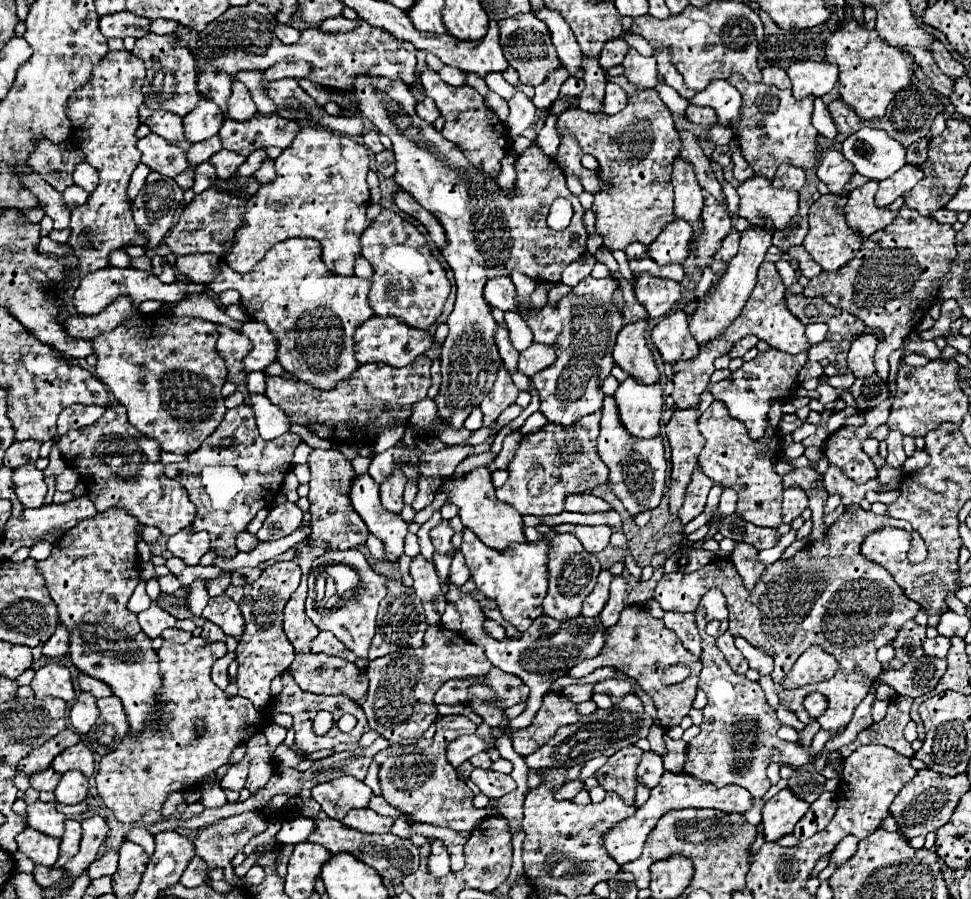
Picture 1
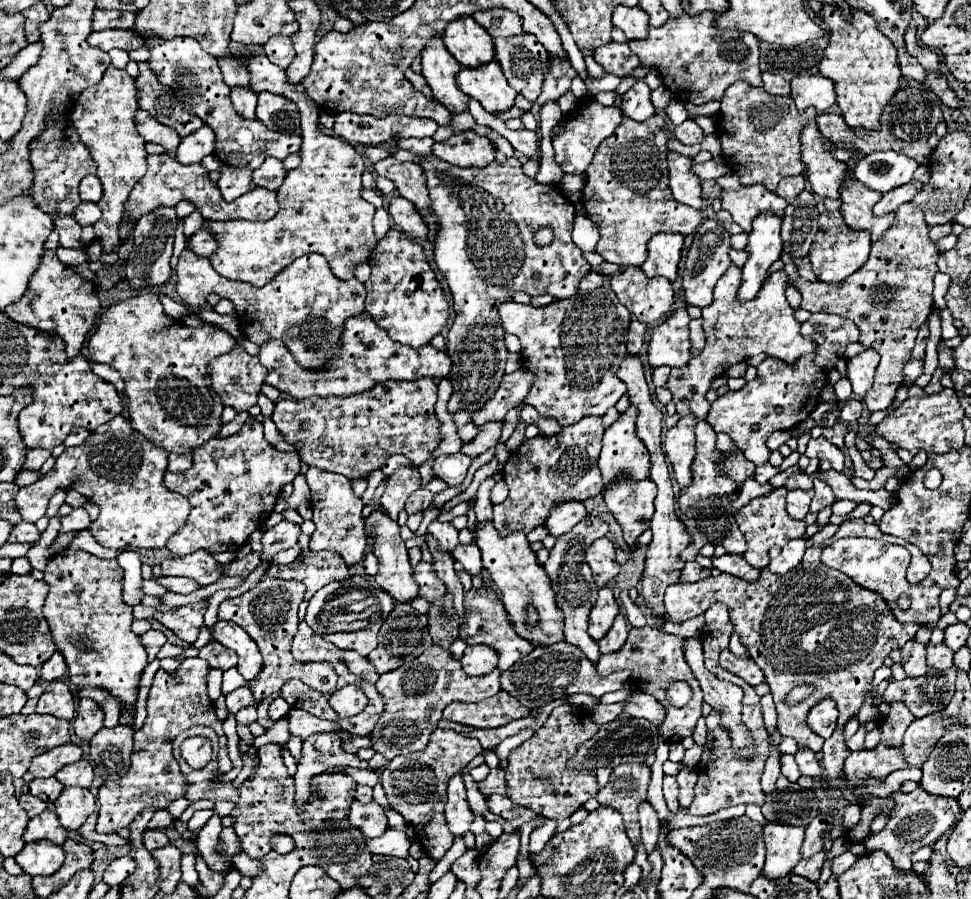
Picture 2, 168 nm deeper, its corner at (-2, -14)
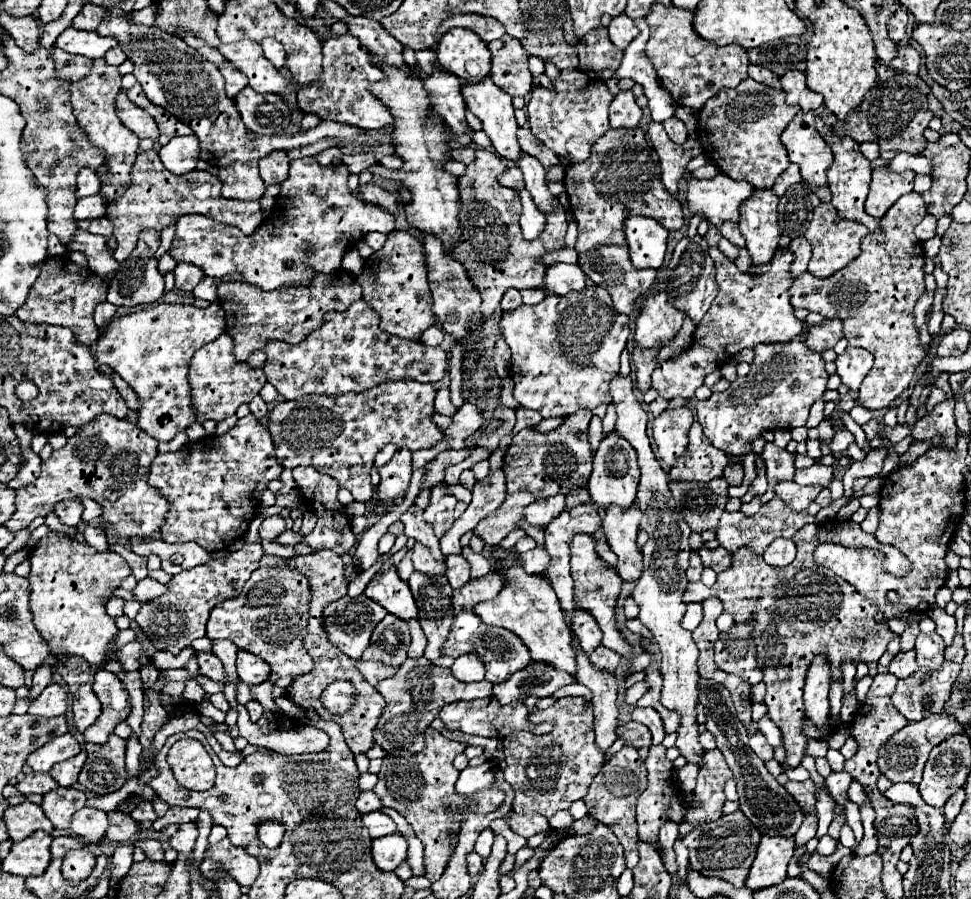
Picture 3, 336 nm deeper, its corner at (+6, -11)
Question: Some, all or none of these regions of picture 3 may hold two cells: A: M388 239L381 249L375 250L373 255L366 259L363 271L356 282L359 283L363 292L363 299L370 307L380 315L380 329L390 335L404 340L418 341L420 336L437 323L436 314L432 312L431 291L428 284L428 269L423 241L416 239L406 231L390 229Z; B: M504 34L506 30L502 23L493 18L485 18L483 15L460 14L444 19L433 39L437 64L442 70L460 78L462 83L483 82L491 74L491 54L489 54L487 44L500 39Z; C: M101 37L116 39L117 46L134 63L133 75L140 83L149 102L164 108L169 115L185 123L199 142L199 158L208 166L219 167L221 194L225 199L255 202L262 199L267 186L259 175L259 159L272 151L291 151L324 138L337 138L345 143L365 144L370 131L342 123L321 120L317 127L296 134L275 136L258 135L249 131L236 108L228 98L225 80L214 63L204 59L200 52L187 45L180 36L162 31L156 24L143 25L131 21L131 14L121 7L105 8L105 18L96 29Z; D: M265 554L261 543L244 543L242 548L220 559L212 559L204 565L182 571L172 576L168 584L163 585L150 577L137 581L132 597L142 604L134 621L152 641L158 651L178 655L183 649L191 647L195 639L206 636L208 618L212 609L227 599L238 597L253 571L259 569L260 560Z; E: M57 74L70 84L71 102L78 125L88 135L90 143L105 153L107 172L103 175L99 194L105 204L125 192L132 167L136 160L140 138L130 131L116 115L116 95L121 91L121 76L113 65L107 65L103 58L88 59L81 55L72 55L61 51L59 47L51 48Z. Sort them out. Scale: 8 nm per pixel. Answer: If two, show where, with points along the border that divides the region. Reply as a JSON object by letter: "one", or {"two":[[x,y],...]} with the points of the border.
{"A":"one","B":{"two":[[487,43],[467,28],[453,27],[434,45]]},"C":{"two":[[258,162],[256,160],[248,162],[236,161],[219,167]]},"D":{"two":[[166,585],[166,589],[161,595],[157,595],[142,604]]},"E":{"two":[[92,60],[88,72],[82,78],[71,82]]}}

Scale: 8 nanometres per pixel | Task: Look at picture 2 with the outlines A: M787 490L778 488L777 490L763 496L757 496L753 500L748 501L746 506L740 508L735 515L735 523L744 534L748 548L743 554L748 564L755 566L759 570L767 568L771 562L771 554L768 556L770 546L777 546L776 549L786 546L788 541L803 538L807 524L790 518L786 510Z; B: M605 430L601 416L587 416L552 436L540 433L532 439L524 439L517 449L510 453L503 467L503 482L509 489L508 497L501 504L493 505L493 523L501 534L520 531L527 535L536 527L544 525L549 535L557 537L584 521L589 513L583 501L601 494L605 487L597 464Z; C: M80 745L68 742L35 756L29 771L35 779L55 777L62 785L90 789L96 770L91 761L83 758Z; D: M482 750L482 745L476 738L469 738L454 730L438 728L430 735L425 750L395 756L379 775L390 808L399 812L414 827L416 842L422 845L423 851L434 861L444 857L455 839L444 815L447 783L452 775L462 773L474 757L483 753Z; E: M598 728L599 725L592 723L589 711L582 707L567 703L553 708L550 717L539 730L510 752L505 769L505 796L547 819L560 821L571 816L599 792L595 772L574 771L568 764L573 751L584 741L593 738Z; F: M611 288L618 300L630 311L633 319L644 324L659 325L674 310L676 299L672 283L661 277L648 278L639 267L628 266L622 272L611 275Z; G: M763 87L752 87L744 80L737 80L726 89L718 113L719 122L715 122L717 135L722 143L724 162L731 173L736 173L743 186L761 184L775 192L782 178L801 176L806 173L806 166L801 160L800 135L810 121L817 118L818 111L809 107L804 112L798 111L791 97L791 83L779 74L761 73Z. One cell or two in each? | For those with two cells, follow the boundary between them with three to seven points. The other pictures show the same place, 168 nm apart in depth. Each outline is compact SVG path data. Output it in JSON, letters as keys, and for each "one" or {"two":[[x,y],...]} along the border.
{"A":"one","B":{"two":[[582,501],[570,500],[558,504],[546,518],[544,524]]},"C":{"two":[[83,758],[67,763],[55,776]]},"D":"one","E":"one","F":"one","G":{"two":[[762,89],[772,95],[790,96]]}}

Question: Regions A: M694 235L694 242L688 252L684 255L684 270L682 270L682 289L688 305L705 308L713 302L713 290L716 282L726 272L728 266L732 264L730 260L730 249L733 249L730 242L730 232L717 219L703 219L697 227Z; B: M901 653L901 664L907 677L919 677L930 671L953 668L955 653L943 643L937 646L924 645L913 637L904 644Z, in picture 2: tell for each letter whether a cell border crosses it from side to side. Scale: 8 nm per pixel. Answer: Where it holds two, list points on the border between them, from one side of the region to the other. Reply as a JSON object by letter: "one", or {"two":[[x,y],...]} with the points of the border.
{"A":"one","B":{"two":[[926,645],[926,665],[931,670]]}}

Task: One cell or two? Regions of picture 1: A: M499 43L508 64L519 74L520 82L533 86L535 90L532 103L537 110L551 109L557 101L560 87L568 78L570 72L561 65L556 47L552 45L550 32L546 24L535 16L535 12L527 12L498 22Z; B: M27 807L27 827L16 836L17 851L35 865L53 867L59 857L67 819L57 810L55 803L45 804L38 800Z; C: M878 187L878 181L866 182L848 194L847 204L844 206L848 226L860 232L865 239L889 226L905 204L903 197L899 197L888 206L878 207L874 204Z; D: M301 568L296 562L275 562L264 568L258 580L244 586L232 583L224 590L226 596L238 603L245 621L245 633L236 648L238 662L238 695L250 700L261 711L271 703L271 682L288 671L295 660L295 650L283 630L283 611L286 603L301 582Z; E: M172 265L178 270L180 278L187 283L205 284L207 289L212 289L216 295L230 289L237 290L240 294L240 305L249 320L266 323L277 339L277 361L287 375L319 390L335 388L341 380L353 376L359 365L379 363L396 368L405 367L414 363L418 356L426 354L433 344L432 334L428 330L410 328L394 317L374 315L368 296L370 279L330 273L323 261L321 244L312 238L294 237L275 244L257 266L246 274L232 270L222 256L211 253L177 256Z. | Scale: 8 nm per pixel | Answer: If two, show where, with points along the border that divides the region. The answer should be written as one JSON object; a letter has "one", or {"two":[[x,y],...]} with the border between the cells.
{"A":{"two":[[561,66],[551,71],[534,87]]},"B":{"two":[[27,827],[33,827],[47,835],[60,839]]},"C":"one","D":"one","E":{"two":[[374,315],[363,320],[353,332],[353,351],[358,365]]}}

